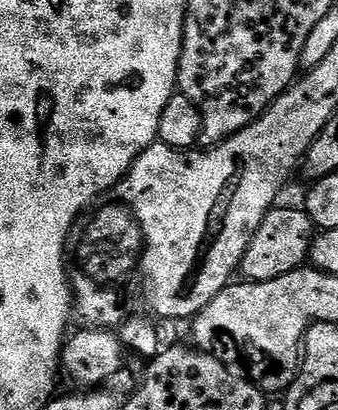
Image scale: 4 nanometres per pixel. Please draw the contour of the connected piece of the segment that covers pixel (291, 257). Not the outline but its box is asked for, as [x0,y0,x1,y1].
[240,206,316,282]

